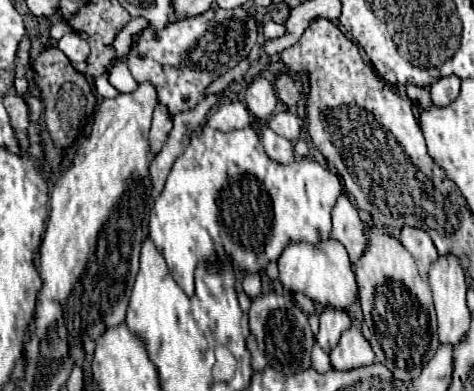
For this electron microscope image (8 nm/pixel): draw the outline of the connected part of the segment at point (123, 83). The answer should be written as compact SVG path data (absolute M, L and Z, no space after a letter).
M127 59L119 61L119 63L111 69L109 81L115 85L115 89L117 89L119 93L133 93L133 91L139 87L137 81L131 77L131 73L129 73L129 69L127 69Z

